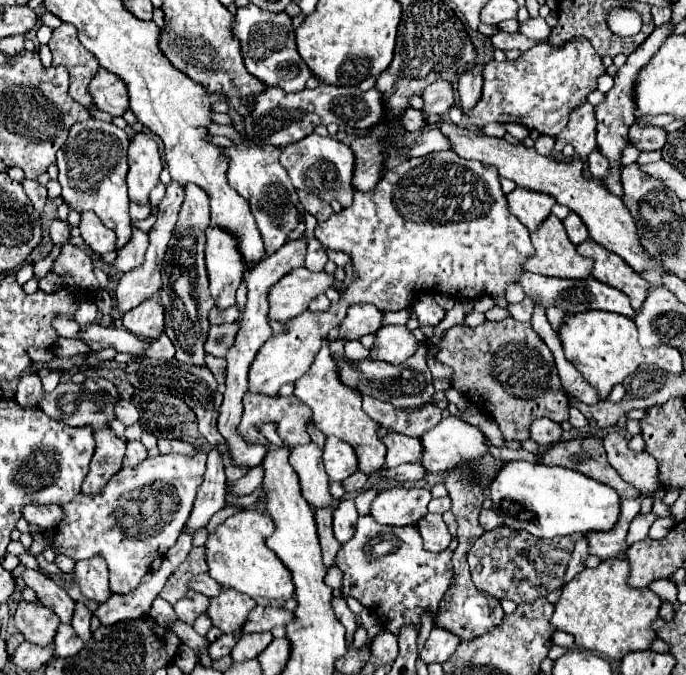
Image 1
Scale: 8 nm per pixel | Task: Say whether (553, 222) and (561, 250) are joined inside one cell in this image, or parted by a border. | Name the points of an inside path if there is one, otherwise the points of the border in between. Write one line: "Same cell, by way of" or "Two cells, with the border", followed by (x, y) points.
Same cell, by way of (558, 249)

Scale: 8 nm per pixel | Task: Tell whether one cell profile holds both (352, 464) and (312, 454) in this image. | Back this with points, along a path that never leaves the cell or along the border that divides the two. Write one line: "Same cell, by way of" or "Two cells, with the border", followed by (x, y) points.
Two cells, with the border (323, 448), (323, 470), (326, 470), (327, 478), (329, 478), (329, 480)

